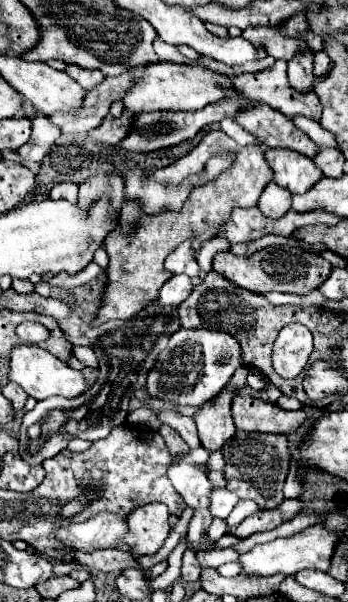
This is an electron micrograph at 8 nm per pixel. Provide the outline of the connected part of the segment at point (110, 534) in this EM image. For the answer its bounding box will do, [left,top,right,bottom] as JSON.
[57,513,131,553]

